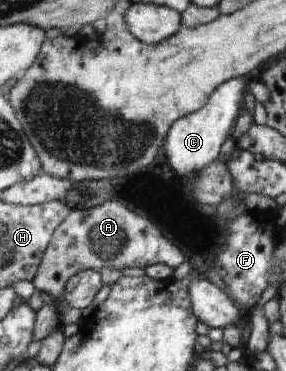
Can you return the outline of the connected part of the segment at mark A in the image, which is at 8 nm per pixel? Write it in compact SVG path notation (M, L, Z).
M107 201L90 209L76 209L68 215L68 223L60 225L48 255L43 255L39 273L33 279L38 291L46 292L61 303L66 293L67 282L80 271L91 269L99 272L103 267L125 269L154 264L166 264L175 270L187 256L180 248L168 240L146 217L141 217L117 201Z

